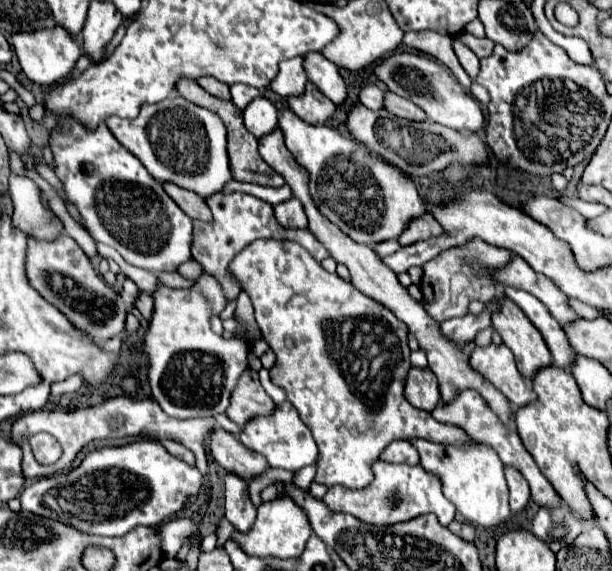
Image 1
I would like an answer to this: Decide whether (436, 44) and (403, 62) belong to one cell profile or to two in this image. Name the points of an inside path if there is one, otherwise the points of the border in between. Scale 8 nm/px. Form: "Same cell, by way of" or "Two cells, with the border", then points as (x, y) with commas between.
Two cells, with the border (405, 48), (409, 49), (409, 51), (420, 52), (420, 54), (427, 54), (435, 58), (440, 64), (447, 66), (457, 78)

